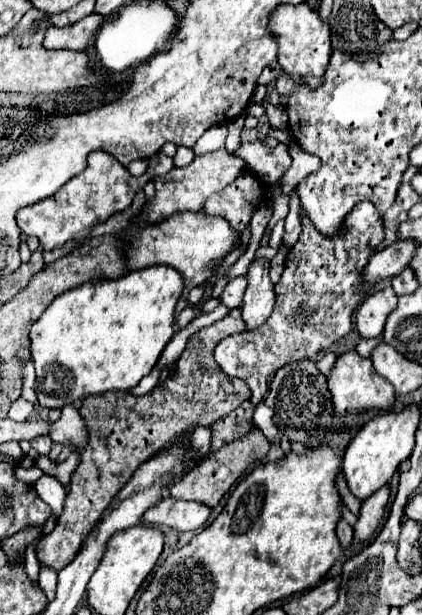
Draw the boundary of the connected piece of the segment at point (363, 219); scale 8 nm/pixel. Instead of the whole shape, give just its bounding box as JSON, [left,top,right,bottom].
[215,201,385,405]

